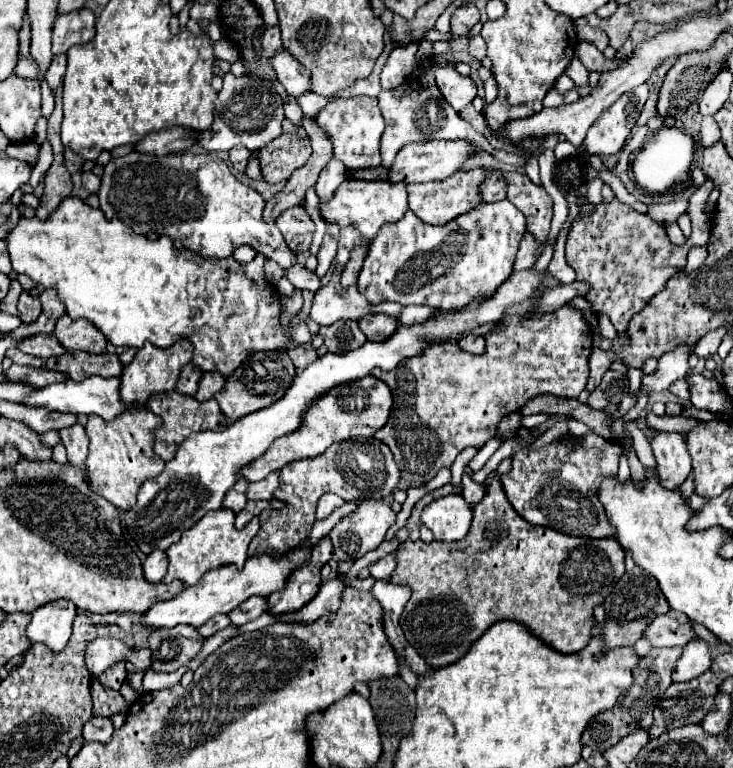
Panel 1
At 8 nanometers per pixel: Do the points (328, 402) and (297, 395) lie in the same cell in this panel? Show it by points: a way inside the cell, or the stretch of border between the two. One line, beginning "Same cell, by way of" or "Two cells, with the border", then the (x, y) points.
Two cells, with the border (300, 424), (303, 413), (305, 413), (311, 403), (315, 402), (315, 399), (318, 399), (323, 393), (337, 385), (348, 383)

